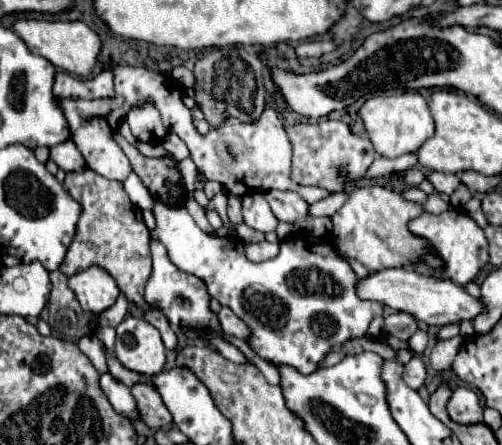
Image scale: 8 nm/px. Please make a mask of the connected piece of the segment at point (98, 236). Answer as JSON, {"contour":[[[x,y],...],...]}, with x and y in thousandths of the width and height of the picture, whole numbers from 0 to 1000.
{"contour":[[[171,378],[167,387],[135,387],[127,404],[127,427],[159,458],[163,476],[151,503],[147,539],[135,553],[120,611],[143,620],[179,598],[199,598],[231,629],[239,656],[255,670],[255,679],[283,688],[287,643],[299,625],[303,589],[299,589],[299,521],[291,517],[279,467],[267,467],[259,445],[251,445],[243,409],[215,404],[183,387],[179,378]]]}

